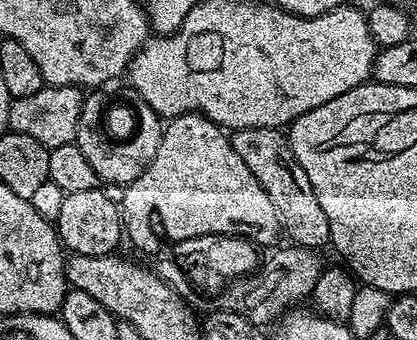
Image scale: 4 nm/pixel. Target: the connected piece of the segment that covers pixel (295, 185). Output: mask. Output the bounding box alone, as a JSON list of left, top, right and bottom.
[229,128,330,247]

